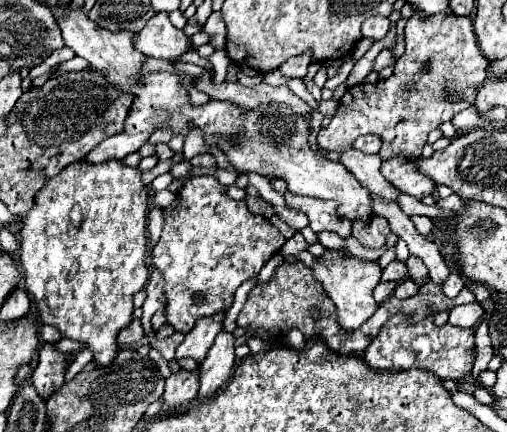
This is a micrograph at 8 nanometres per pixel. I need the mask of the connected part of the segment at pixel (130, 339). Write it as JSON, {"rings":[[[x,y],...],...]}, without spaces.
{"rings":[[[133,319],[125,329],[121,329],[121,331],[119,331],[117,341],[119,341],[119,343],[123,343],[123,345],[129,345],[129,343],[137,343],[143,335],[145,335],[145,331],[143,331],[143,327],[141,327],[139,319]]]}

